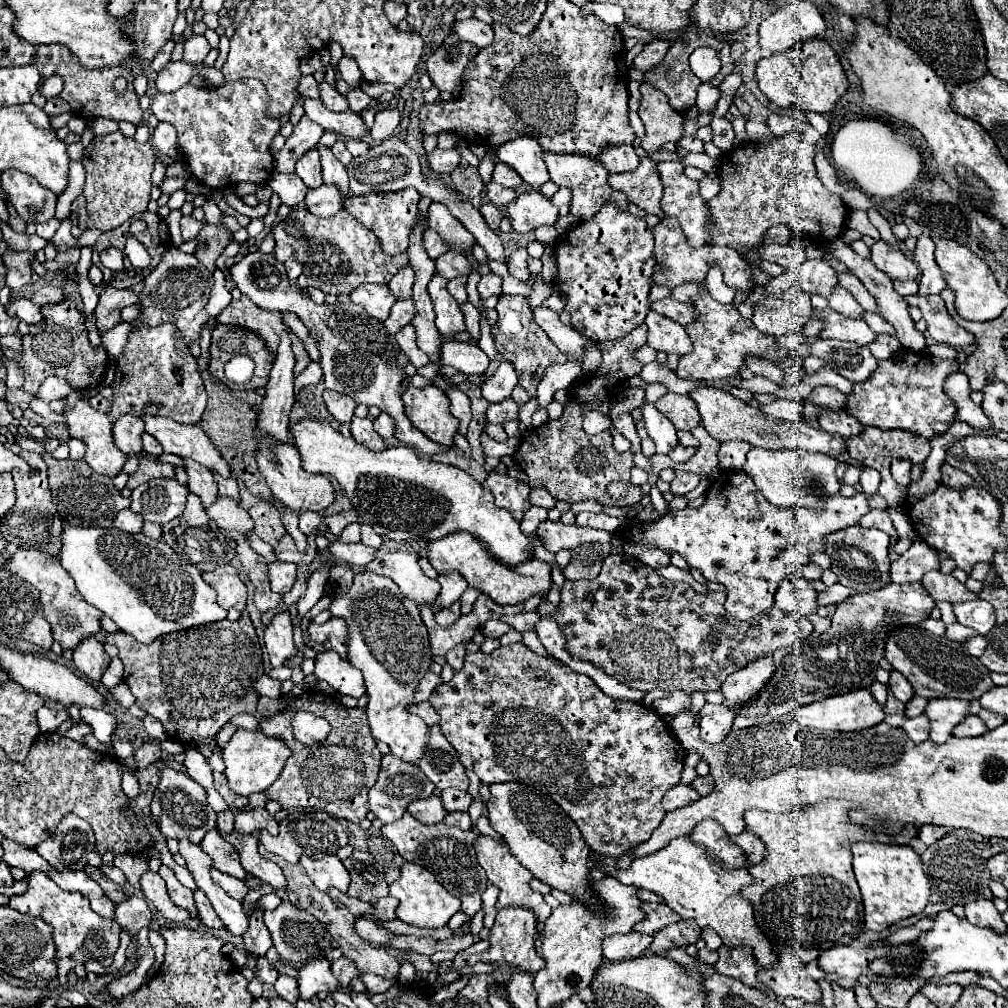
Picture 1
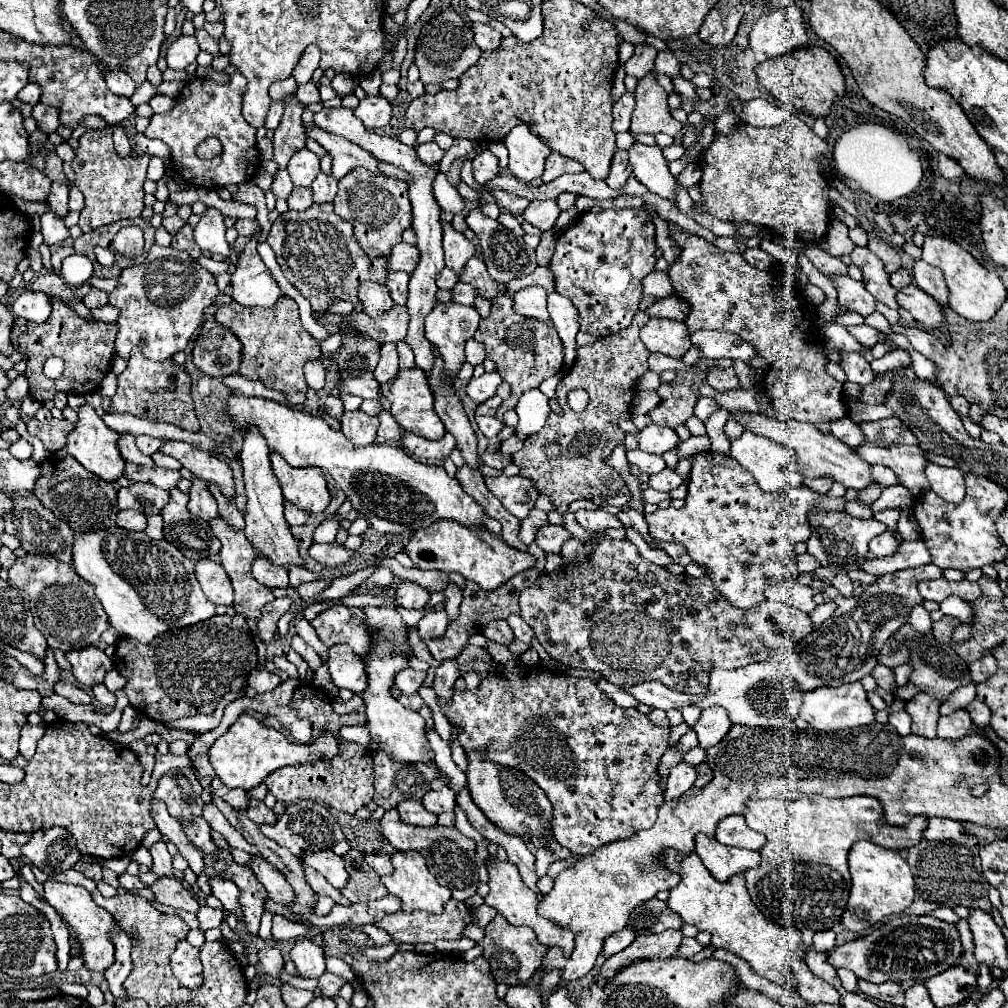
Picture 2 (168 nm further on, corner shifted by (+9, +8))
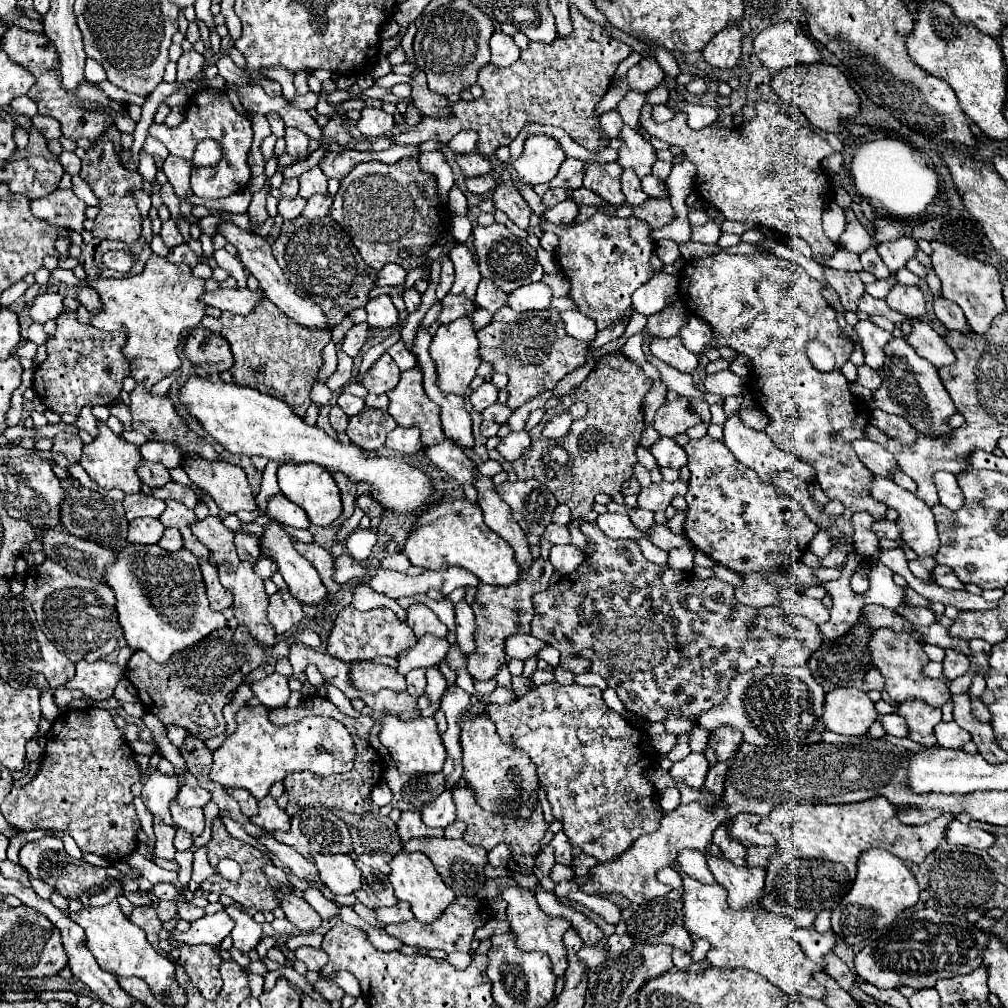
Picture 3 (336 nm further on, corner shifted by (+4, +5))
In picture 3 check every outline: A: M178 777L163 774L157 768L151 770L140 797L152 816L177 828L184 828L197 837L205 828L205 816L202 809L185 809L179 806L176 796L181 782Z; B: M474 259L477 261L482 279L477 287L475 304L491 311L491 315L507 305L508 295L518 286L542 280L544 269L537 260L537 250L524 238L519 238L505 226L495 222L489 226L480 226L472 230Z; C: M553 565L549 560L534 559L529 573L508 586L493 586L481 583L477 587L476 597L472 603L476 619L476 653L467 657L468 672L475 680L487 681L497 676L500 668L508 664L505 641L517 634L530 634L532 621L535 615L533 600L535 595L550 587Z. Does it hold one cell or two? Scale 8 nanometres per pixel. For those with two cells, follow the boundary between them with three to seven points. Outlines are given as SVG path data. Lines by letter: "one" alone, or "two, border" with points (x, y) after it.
A: two, border (175, 799), (168, 806), (174, 824)
B: two, border (482, 278), (487, 277), (508, 294)
C: one

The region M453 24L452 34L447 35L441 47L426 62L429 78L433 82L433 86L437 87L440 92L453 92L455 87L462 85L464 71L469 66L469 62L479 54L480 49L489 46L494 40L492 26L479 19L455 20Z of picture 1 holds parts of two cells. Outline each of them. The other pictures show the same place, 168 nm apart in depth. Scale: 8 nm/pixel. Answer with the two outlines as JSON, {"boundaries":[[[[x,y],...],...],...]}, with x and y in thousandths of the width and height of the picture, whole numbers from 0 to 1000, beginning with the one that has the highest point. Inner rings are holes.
{"boundaries":[[[[475,19],[451,20],[449,24],[448,34],[454,35],[458,41],[470,43],[475,47],[475,50],[489,43],[490,31],[488,26]]],[[[443,35],[438,47],[423,62],[430,85],[437,91],[449,91],[451,86],[458,84],[460,70],[475,51],[473,45],[458,41],[454,35]]]]}

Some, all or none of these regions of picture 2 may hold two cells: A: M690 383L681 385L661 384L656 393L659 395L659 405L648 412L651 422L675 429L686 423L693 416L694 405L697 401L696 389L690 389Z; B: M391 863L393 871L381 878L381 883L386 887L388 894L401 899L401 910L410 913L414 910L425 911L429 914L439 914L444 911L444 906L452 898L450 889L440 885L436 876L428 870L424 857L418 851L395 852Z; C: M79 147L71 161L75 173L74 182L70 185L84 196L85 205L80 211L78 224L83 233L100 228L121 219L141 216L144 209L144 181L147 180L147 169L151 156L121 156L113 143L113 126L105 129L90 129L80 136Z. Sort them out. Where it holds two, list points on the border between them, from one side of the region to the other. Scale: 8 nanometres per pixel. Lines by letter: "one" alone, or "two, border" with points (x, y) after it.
A: one
B: one
C: one

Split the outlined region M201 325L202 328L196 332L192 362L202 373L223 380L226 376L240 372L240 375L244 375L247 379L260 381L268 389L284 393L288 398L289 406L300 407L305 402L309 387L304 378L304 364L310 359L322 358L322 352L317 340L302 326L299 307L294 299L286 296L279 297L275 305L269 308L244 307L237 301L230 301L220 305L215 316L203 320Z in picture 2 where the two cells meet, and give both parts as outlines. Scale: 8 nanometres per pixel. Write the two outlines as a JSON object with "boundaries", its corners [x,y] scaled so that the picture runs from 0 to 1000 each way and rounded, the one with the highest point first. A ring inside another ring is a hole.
{"boundaries":[[[[277,295],[267,306],[242,305],[235,299],[228,299],[218,303],[212,315],[233,330],[241,342],[238,372],[282,390],[287,403],[298,404],[303,399],[307,384],[302,375],[302,361],[308,356],[319,355],[319,349],[314,337],[300,323],[297,305],[292,297]]],[[[212,314],[201,317],[199,322],[200,325],[197,326],[197,329],[194,329],[195,334],[192,338],[190,350],[192,363],[203,372],[219,377],[224,373],[237,369],[240,360],[241,342],[234,331],[230,330],[223,322],[216,320]]]]}

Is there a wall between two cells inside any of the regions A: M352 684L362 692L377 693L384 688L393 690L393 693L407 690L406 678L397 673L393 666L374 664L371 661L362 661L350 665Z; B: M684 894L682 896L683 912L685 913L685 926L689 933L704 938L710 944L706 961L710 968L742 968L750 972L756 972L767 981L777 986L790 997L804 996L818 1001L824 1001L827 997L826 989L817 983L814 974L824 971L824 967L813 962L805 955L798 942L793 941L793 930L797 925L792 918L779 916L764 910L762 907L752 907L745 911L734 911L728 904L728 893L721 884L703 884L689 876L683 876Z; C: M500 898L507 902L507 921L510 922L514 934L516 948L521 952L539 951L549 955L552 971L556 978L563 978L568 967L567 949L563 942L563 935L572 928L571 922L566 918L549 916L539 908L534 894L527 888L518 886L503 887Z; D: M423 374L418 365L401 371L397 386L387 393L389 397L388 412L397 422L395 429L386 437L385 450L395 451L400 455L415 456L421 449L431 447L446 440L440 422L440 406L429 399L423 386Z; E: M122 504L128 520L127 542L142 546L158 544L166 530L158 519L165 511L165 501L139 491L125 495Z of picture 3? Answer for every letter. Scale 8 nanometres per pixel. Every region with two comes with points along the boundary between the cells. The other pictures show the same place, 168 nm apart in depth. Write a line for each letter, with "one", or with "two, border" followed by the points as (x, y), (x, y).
A: one
B: one
C: one
D: two, border (397, 425), (402, 427), (413, 426), (419, 432), (420, 442), (425, 447)
E: two, border (157, 518), (142, 516), (128, 521)

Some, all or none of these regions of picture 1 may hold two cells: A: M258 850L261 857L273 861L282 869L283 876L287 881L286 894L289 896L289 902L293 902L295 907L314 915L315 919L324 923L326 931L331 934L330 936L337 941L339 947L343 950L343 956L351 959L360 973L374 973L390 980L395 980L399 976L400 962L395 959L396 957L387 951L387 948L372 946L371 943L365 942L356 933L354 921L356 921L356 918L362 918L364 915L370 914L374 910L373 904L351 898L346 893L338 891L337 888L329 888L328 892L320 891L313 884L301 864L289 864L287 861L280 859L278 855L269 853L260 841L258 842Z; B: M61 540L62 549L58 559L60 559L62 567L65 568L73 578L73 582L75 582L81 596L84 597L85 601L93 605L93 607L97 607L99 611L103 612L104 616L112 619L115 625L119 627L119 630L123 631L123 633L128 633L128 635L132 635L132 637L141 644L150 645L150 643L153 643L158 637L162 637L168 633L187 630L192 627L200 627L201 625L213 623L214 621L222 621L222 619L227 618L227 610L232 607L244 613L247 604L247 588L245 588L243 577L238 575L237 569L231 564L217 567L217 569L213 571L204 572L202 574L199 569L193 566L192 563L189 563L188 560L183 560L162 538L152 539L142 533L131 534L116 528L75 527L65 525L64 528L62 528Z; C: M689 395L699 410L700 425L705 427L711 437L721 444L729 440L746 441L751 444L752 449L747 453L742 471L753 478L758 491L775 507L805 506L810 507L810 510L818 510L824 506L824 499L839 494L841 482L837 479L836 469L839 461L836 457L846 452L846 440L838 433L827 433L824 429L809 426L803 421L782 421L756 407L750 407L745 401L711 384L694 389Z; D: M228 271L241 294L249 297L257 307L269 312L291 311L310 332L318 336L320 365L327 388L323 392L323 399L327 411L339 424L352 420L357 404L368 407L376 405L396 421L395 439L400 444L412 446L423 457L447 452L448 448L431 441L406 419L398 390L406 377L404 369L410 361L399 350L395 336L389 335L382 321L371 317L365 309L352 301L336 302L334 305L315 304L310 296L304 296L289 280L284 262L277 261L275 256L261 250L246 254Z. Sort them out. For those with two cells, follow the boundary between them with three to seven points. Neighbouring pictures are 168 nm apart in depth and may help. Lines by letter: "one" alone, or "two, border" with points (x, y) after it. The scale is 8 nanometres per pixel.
A: two, border (328, 892), (334, 900), (340, 902), (356, 917)
B: two, border (202, 574), (201, 577), (215, 591), (216, 602), (226, 610)
C: two, border (752, 447), (760, 446), (769, 449), (796, 448), (823, 452), (835, 458)
D: two, border (327, 390), (335, 390), (346, 394), (358, 403)

